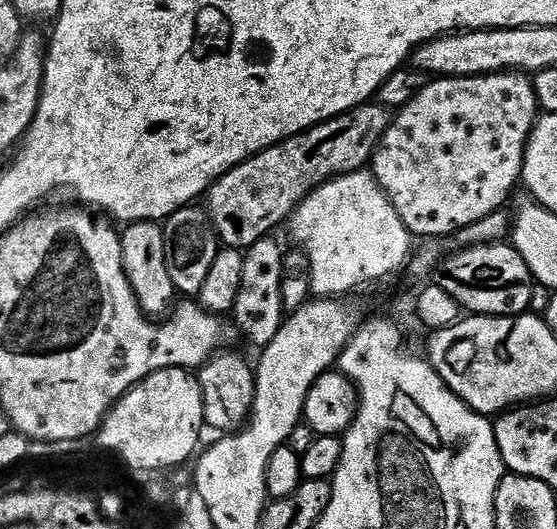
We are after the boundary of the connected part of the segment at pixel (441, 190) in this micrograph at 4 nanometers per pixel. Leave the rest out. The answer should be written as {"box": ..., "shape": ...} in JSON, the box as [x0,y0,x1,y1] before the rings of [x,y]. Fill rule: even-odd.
{"box":[372,72,540,238],"shape":[[[503,72],[501,74],[481,74],[479,78],[448,78],[438,76],[435,82],[430,82],[402,111],[393,115],[388,132],[382,137],[382,142],[372,159],[372,173],[378,181],[378,187],[388,196],[392,208],[396,208],[398,221],[406,225],[411,235],[422,238],[438,238],[441,234],[457,235],[458,231],[484,219],[497,215],[498,209],[510,198],[514,185],[519,185],[522,177],[522,165],[526,155],[526,143],[534,124],[540,117],[540,107],[536,100],[533,81],[522,72]]]}

